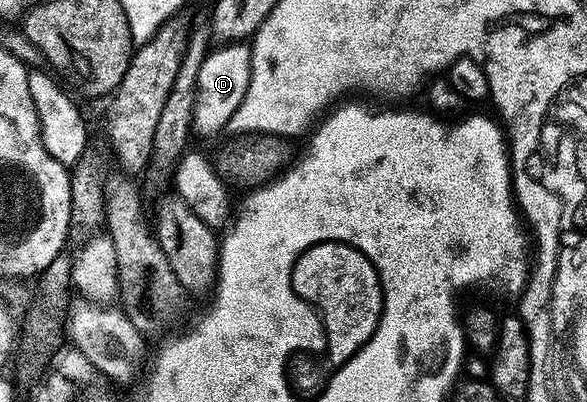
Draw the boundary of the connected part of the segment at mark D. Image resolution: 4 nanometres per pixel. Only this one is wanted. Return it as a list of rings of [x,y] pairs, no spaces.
[[[225,43],[217,48],[209,53],[199,71],[193,115],[193,132],[198,138],[213,137],[216,133],[225,131],[231,119],[235,119],[235,111],[243,107],[243,99],[247,99],[247,91],[251,87],[252,48],[245,43]]]

